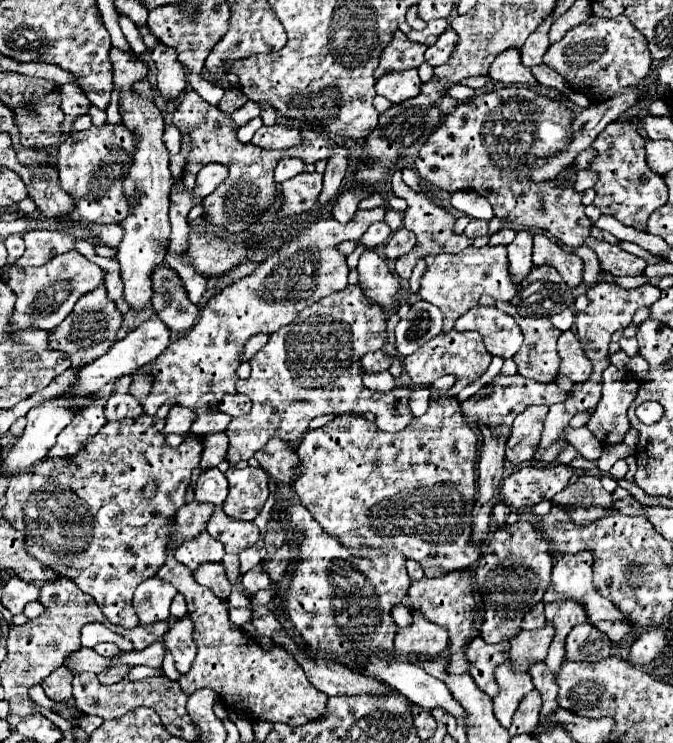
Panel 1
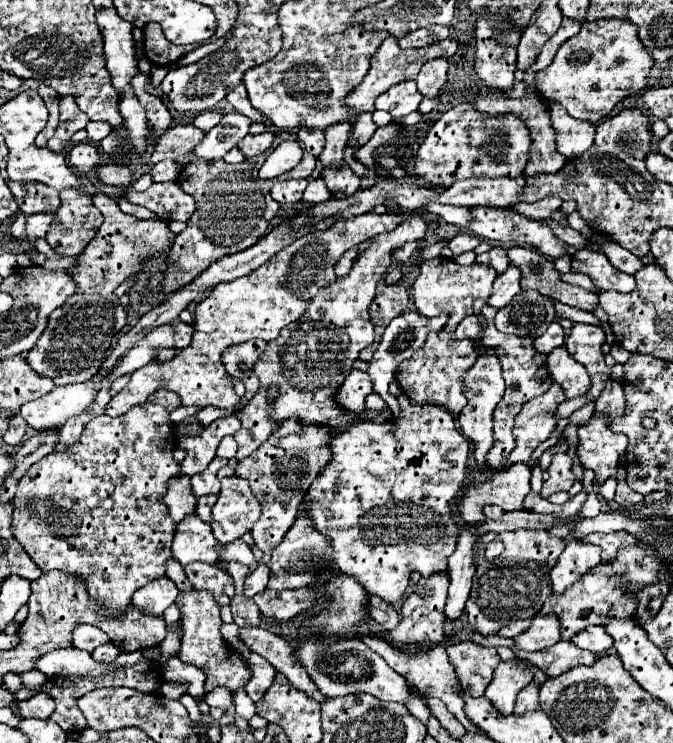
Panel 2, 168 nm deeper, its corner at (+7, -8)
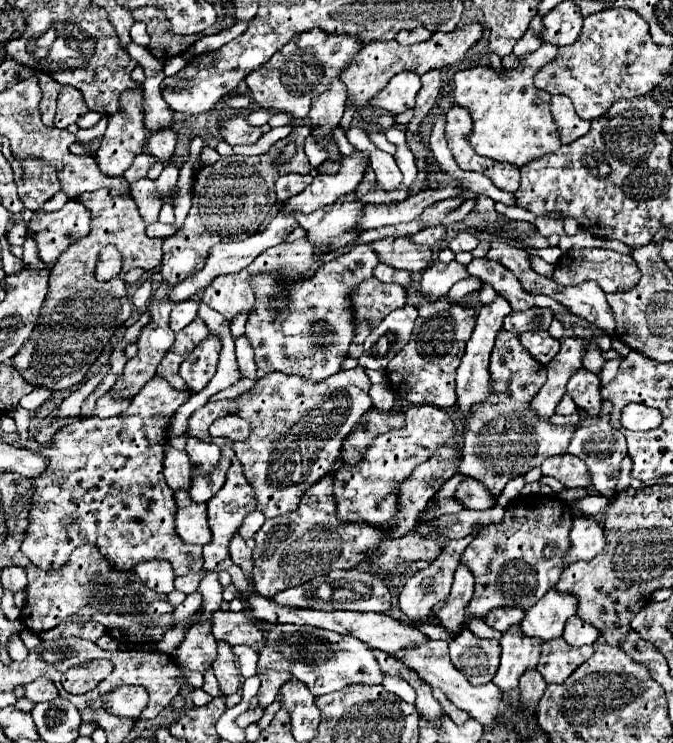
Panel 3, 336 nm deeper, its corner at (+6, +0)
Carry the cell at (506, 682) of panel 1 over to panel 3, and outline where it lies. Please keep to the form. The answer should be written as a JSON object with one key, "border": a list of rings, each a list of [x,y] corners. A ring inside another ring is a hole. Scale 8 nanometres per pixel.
{"border":[[[515,626],[515,630],[507,630],[501,638],[501,664],[497,674],[493,676],[493,684],[503,692],[515,690],[521,674],[537,666],[541,642],[543,640],[527,638],[525,634],[521,634],[519,626]]]}

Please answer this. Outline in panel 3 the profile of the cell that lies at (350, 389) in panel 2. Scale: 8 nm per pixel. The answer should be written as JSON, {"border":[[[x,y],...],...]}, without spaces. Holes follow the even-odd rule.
{"border":[[[357,366],[353,370],[341,370],[333,374],[333,378],[327,378],[325,382],[305,382],[305,378],[301,376],[287,376],[281,372],[271,372],[259,378],[255,388],[245,392],[243,396],[235,400],[207,402],[203,408],[195,410],[187,420],[187,434],[203,442],[209,442],[211,418],[227,416],[233,410],[237,410],[239,416],[249,418],[249,422],[253,422],[253,434],[245,442],[235,442],[233,450],[243,466],[245,478],[251,482],[257,494],[257,510],[263,512],[265,518],[283,516],[297,510],[303,492],[335,468],[335,462],[341,456],[341,446],[343,446],[345,436],[353,430],[353,426],[361,420],[361,416],[373,408],[373,402],[367,394],[369,388],[371,388],[371,382],[363,366]]]}

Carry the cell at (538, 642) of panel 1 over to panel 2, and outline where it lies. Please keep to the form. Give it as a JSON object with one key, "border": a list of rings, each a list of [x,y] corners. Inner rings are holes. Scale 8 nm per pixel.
{"border":[[[536,614],[530,628],[514,638],[516,646],[524,650],[546,650],[560,642],[560,620],[556,614]]]}

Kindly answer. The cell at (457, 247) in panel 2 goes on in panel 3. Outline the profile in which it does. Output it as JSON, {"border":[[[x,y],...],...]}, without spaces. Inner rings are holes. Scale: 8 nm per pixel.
{"border":[[[459,232],[451,242],[449,242],[449,248],[453,252],[461,252],[461,250],[473,250],[475,246],[479,244],[479,240],[471,234],[471,232]]]}

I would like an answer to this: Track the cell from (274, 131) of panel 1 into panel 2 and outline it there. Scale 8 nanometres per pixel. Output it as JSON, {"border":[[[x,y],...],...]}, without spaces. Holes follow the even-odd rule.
{"border":[[[264,132],[264,134],[256,134],[256,136],[248,134],[246,138],[242,138],[238,142],[238,148],[242,150],[242,154],[246,158],[252,158],[252,156],[258,156],[258,154],[266,152],[272,146],[272,142],[274,142],[274,134],[272,132]]]}

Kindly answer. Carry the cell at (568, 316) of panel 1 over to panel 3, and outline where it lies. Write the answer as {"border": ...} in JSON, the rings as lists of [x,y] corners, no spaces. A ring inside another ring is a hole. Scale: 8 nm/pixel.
{"border":[[[547,330],[521,334],[519,338],[521,338],[521,344],[531,352],[531,356],[541,364],[547,364],[549,360],[553,360],[553,356],[559,350],[559,340],[553,338]]]}

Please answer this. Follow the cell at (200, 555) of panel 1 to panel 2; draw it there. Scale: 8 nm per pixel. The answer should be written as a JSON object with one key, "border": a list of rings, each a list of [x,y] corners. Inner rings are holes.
{"border":[[[190,514],[176,526],[174,542],[172,542],[172,554],[182,566],[190,562],[206,562],[206,564],[216,564],[218,554],[216,554],[216,538],[210,530],[210,524],[202,522],[196,514]]]}

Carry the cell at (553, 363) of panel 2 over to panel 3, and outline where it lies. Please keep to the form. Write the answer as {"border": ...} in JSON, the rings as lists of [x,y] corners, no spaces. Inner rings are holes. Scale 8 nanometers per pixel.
{"border":[[[579,368],[573,372],[573,376],[567,382],[567,394],[573,398],[573,402],[587,410],[591,416],[599,414],[601,408],[601,384],[599,384],[599,376],[589,372],[587,368]]]}

